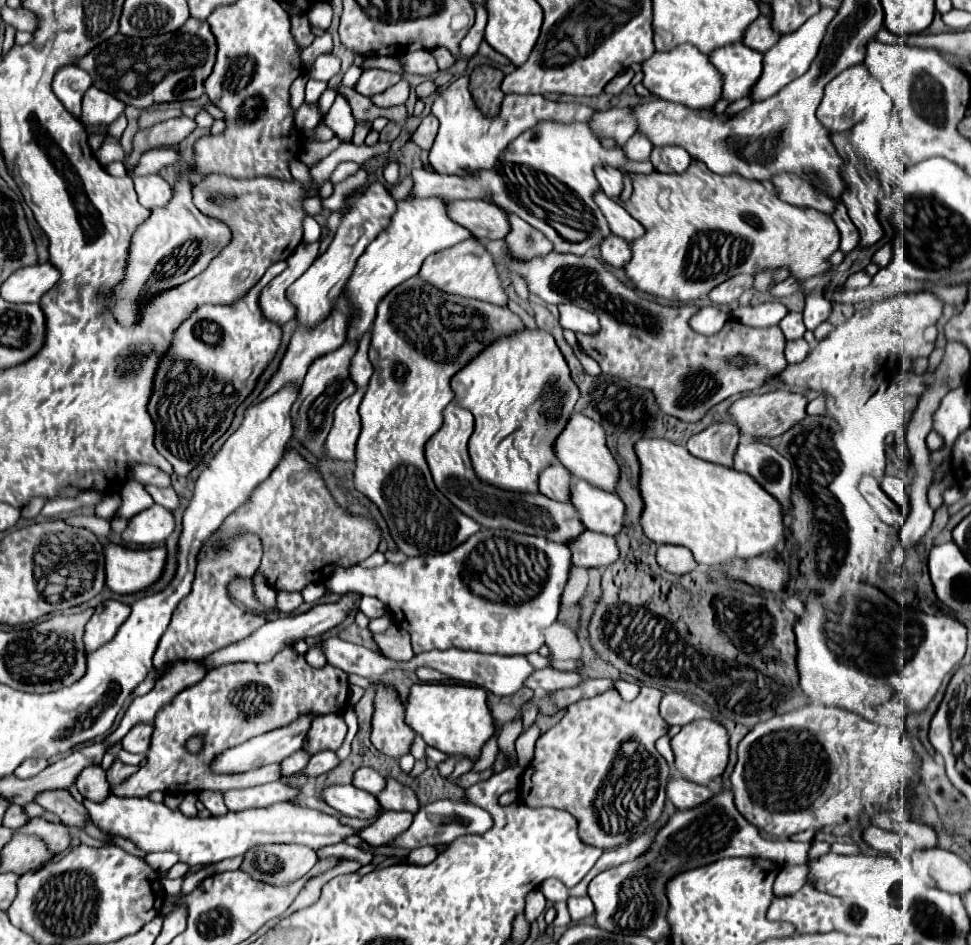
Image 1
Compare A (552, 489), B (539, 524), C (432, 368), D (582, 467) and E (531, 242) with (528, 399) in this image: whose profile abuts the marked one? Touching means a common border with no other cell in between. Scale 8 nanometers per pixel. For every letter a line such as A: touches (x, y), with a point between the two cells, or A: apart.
A: touches (541, 471)
B: touches (471, 458)
C: touches (475, 356)
D: touches (557, 436)
E: apart

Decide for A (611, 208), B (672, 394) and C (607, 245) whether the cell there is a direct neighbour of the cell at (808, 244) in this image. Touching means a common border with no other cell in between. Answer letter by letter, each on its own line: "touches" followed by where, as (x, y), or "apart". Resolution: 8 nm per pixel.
A: touches (632, 218)
B: touches (641, 293)
C: touches (629, 256)

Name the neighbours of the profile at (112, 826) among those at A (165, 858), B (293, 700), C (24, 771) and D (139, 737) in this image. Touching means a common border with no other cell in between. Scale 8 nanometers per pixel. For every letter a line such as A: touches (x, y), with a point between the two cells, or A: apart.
A: touches (166, 851)
B: touches (128, 798)
C: apart
D: apart

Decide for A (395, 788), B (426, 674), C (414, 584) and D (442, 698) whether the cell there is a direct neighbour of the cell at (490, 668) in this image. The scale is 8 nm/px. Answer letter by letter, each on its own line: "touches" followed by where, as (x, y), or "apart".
A: apart
B: touches (435, 669)
C: touches (471, 651)
D: touches (471, 685)

